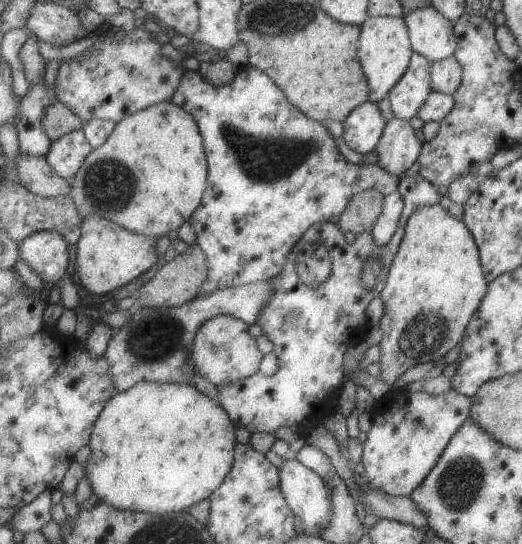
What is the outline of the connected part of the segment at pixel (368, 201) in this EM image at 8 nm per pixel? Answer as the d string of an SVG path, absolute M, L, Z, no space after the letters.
M365 190L349 202L348 209L335 221L344 231L355 236L370 232L384 210L385 196L377 190Z

